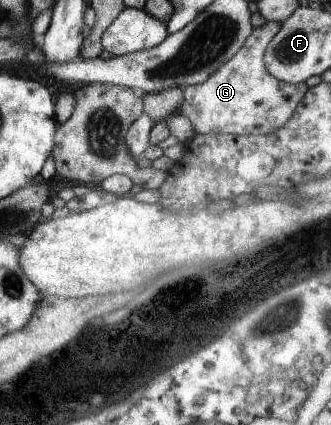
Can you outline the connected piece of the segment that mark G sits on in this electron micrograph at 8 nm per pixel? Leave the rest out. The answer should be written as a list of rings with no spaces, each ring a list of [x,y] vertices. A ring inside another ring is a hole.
[[[265,22],[254,29],[239,51],[200,84],[182,87],[183,99],[178,109],[191,122],[195,134],[233,134],[262,136],[280,128],[308,91],[304,83],[288,84],[274,78],[264,64],[268,41],[280,31],[277,22]]]

